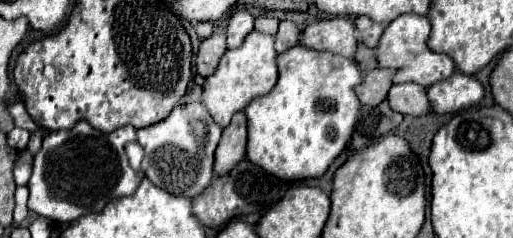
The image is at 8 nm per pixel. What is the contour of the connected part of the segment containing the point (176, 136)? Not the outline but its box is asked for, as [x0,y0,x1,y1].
[136,102,222,196]

